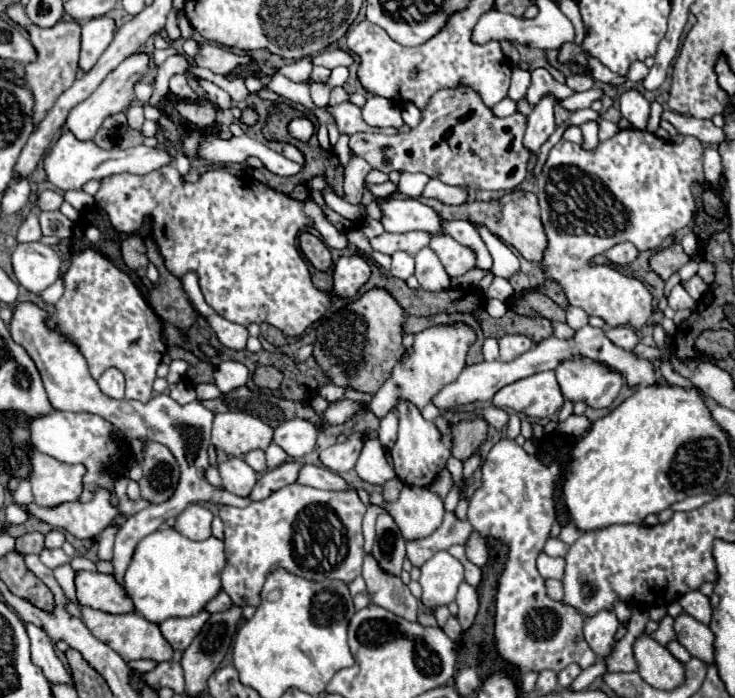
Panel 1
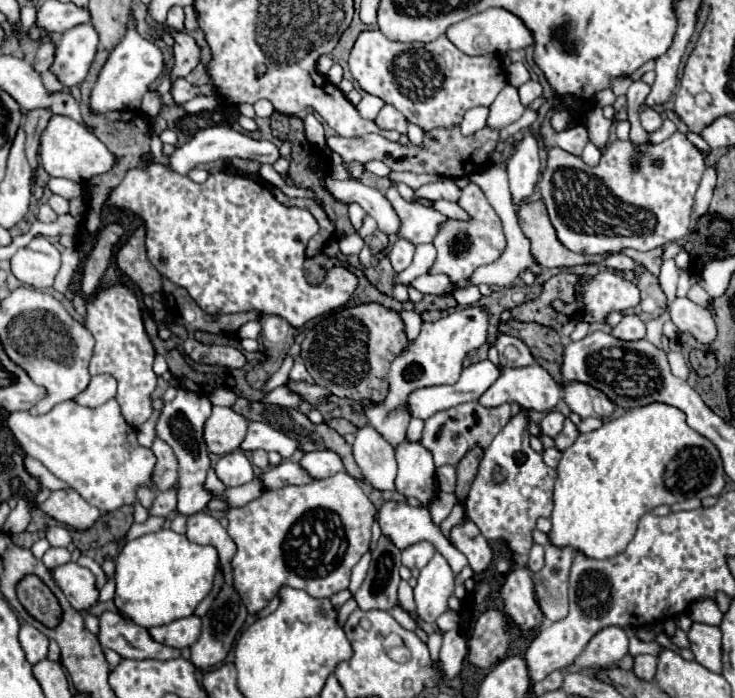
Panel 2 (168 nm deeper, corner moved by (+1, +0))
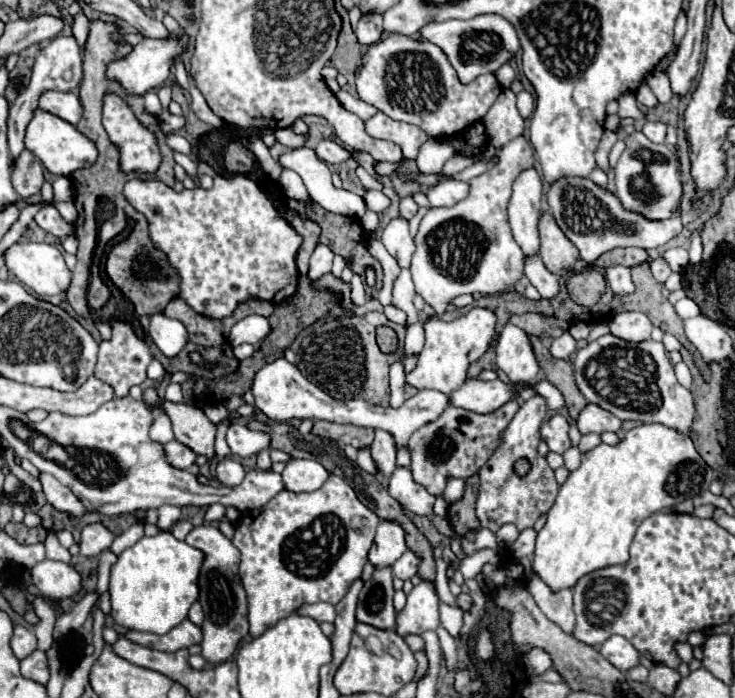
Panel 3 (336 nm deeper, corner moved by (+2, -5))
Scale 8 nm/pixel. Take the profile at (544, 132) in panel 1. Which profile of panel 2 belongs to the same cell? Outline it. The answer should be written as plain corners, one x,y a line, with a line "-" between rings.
529,130
523,132
523,140
517,152
507,160
507,174
511,186
513,206
519,208
533,192
539,182
539,148
537,140

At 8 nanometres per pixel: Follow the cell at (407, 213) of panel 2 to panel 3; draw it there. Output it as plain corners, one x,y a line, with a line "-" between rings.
366,191
364,201
366,201
368,209
374,209
376,213
382,213
390,207
390,199
382,191

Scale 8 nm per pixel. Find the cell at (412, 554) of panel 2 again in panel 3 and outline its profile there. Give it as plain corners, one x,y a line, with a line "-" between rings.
406,551
394,565
392,565
392,571
396,577
400,579
412,579
416,573
418,573
418,563
422,559
418,559
418,555
414,555
414,551

